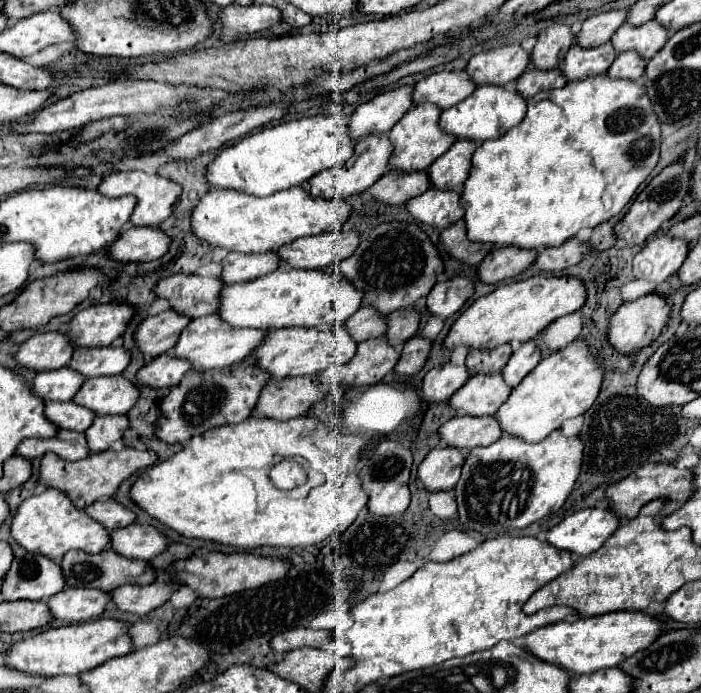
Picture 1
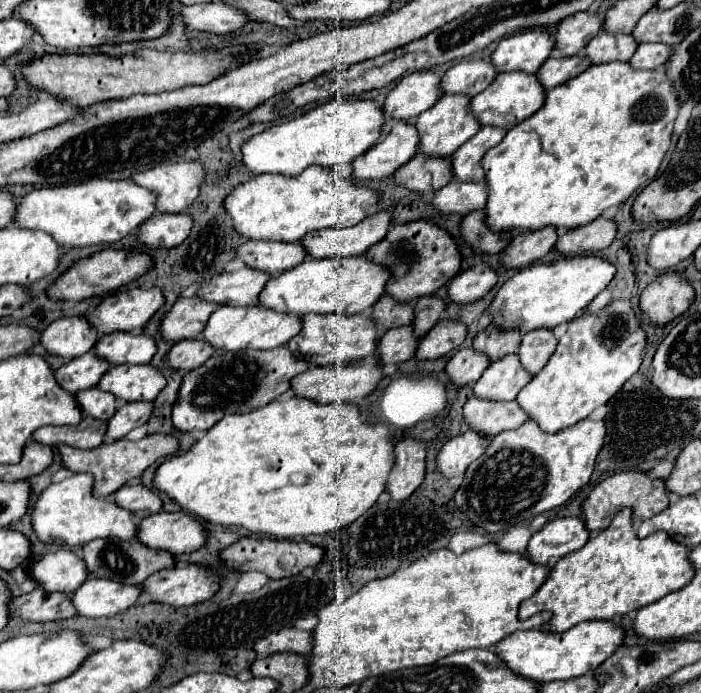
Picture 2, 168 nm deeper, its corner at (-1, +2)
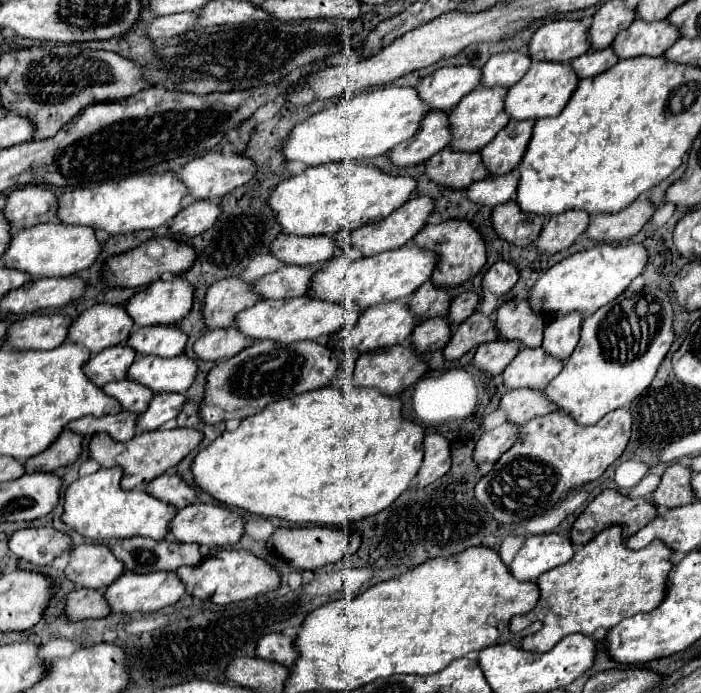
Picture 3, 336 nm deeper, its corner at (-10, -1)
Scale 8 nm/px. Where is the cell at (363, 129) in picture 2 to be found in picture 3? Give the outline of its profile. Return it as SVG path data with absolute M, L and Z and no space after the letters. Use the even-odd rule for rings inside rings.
M384 87L372 93L360 93L352 99L340 99L336 105L322 109L296 125L282 153L288 161L302 161L306 165L378 157L410 139L428 111L430 107L420 99L416 87Z

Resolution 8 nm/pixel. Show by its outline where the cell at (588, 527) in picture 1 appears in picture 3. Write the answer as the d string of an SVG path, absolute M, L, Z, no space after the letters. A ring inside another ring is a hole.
M558 533L532 535L524 541L508 569L518 581L536 581L542 573L570 561L572 555L574 545L570 537Z

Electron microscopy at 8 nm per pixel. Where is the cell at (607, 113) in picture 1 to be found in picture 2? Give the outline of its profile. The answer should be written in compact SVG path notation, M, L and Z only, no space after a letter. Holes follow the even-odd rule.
M611 62L611 64L597 64L589 66L585 72L579 76L571 78L567 84L559 84L553 90L547 92L543 108L539 108L533 116L527 120L519 122L515 128L511 128L505 138L493 146L481 160L481 166L485 170L485 184L487 184L487 204L485 204L485 224L493 232L531 232L531 230L541 230L545 226L553 226L557 230L573 230L579 226L585 226L593 222L603 210L611 206L623 204L639 186L649 184L657 170L659 164L671 144L671 132L673 132L673 122L677 118L677 96L675 90L671 90L671 82L667 80L663 70L633 70L627 62Z

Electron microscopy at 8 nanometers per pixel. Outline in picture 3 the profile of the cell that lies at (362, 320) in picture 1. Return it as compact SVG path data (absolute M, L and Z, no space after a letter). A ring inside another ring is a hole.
M426 281L414 295L410 301L412 311L418 311L418 315L422 319L430 319L434 315L448 315L452 297L448 289L436 287L432 281Z

